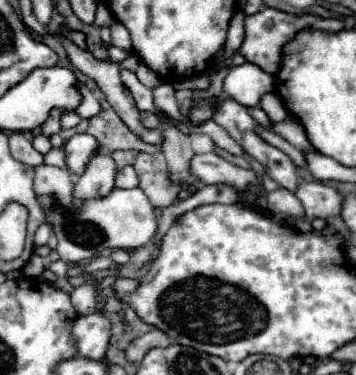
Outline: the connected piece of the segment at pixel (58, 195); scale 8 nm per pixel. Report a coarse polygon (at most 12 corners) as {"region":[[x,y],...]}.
{"region":[[35,166],[35,194],[67,264],[157,234],[141,188],[73,208],[69,170]]}

